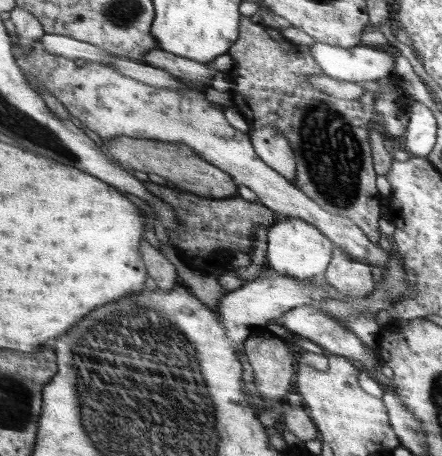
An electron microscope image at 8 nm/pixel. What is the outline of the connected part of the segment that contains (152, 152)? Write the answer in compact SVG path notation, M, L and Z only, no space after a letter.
M127 136L102 139L109 153L119 164L127 169L143 171L147 174L156 173L167 181L173 182L185 191L193 192L203 198L229 198L235 193L235 183L230 174L211 165L206 159L195 153L188 145L162 142L159 140L145 140Z

